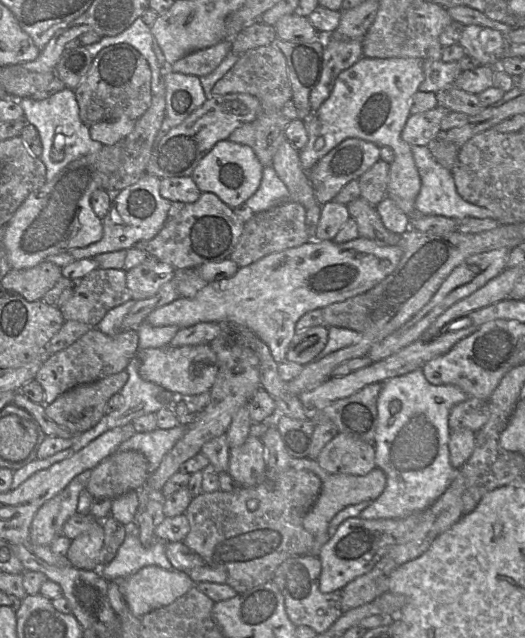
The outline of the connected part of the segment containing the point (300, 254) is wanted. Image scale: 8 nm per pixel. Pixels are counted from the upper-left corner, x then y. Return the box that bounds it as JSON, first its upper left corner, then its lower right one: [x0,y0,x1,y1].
[145,236,403,363]

